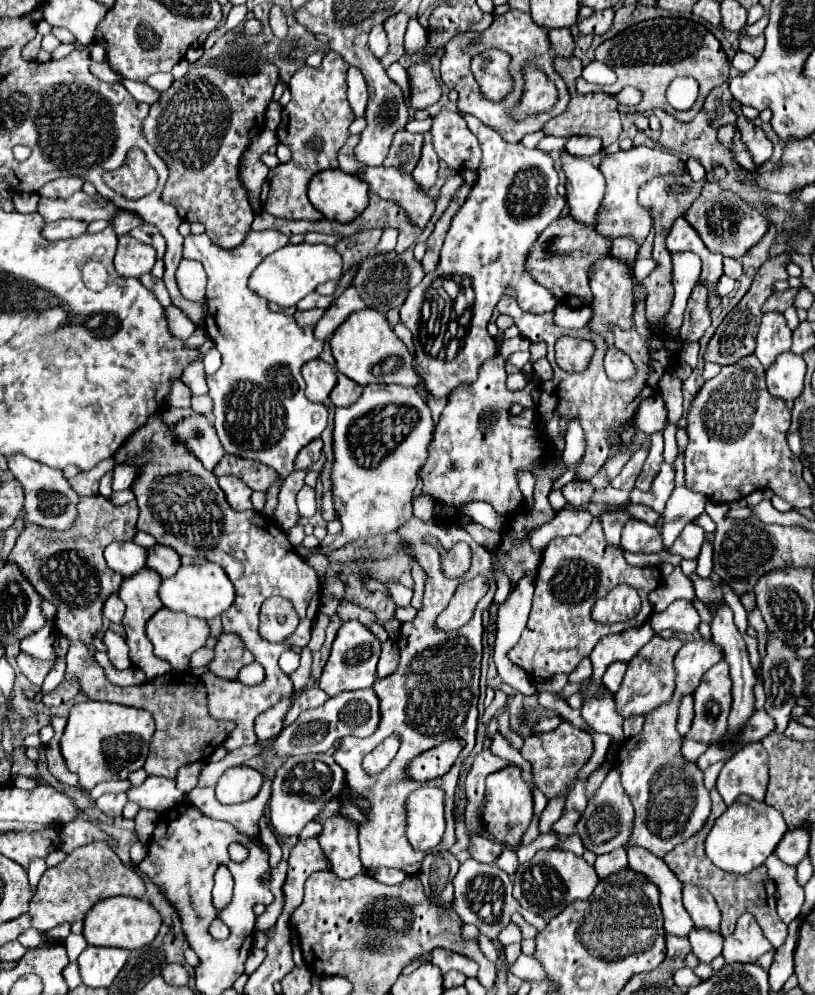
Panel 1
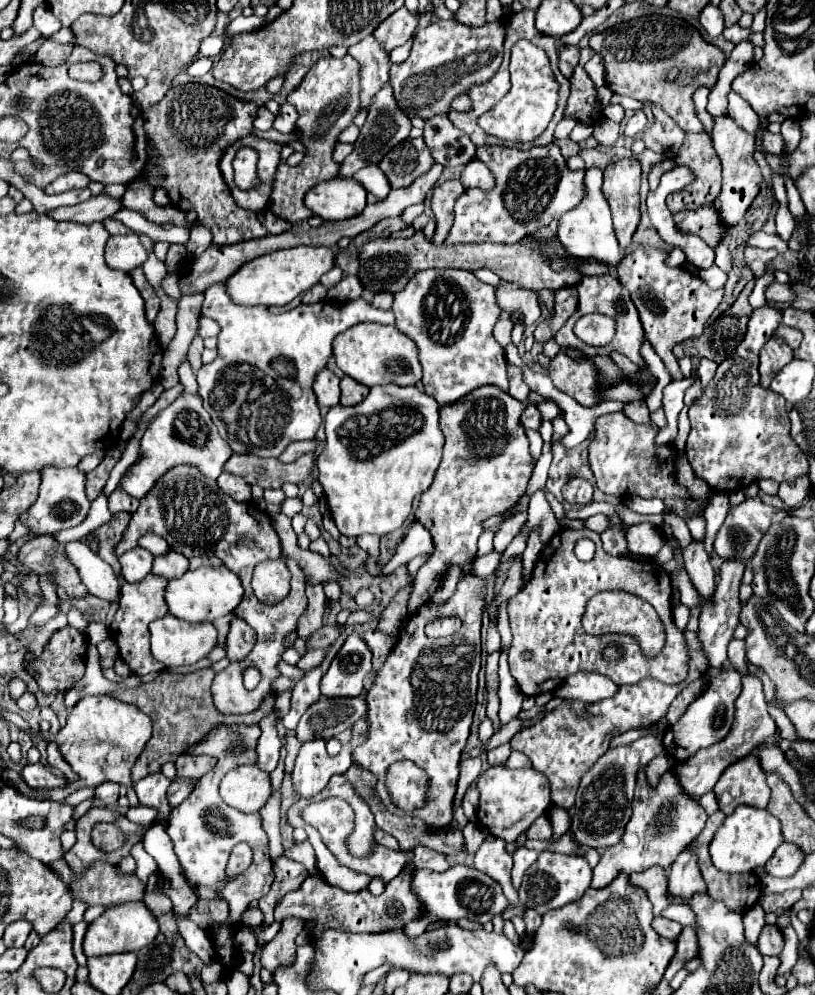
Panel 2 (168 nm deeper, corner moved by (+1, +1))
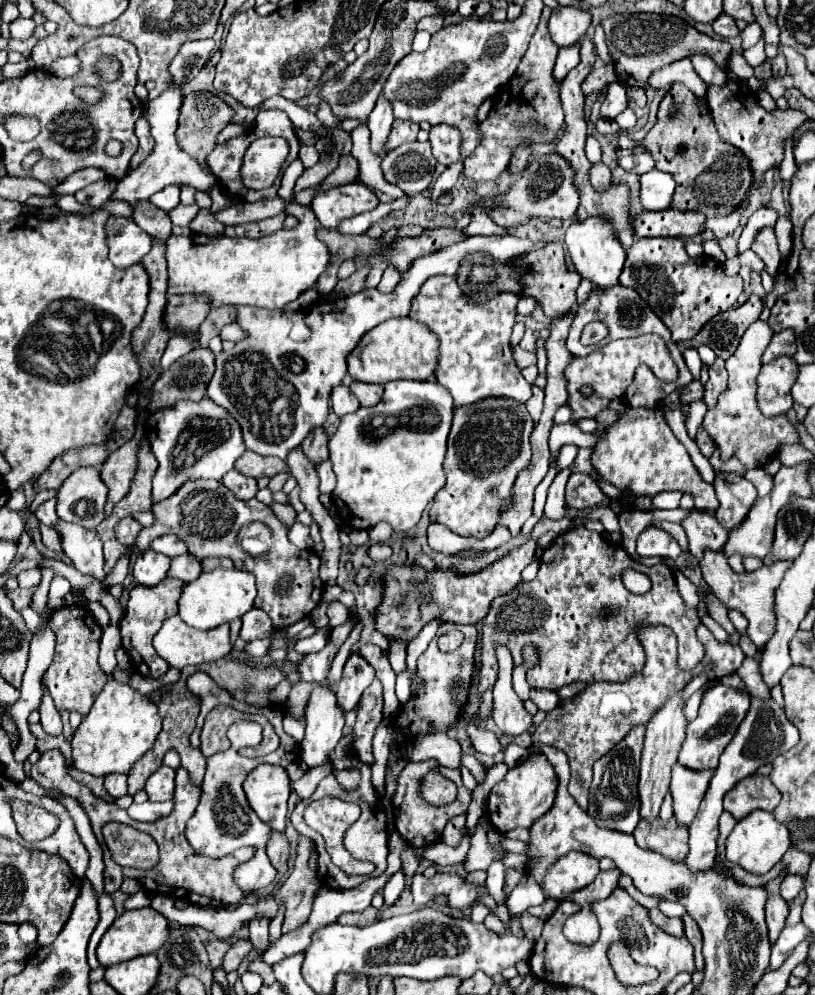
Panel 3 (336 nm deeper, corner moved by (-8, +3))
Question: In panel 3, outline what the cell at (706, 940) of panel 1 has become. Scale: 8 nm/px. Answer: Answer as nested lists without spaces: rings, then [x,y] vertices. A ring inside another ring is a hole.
[[[662,901],[660,905],[658,905],[658,909],[664,913],[664,915],[668,915],[668,917],[682,917],[686,911],[684,911],[684,907],[680,907],[680,903],[672,903],[672,901]]]

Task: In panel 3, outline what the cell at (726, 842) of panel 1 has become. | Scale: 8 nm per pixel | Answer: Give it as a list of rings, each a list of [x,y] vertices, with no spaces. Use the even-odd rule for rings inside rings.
[[[754,811],[752,815],[746,815],[744,819],[740,819],[736,823],[734,831],[728,835],[728,839],[726,839],[726,859],[730,863],[740,865],[748,873],[766,873],[776,863],[780,863],[784,853],[790,849],[790,843],[792,843],[790,831],[788,831],[788,827],[784,827],[784,823],[776,821],[776,817],[772,813]]]

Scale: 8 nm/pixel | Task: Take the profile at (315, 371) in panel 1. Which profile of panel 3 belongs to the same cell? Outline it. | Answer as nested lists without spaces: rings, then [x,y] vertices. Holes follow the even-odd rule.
[[[338,385],[332,389],[332,395],[330,395],[330,401],[332,401],[332,409],[336,415],[348,415],[348,413],[354,413],[360,403],[358,399],[352,395],[352,391],[346,387],[346,385]]]

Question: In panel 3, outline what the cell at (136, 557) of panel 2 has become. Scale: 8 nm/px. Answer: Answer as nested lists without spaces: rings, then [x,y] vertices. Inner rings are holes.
[[[148,549],[138,555],[138,559],[132,567],[132,575],[140,585],[152,587],[166,577],[168,567],[170,567],[170,559],[166,555],[160,555],[160,553]]]

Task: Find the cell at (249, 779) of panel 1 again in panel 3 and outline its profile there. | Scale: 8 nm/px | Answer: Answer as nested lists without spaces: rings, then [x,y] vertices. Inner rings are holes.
[[[258,765],[244,779],[244,793],[258,817],[264,819],[274,831],[284,834],[290,797],[286,769],[276,765]]]

